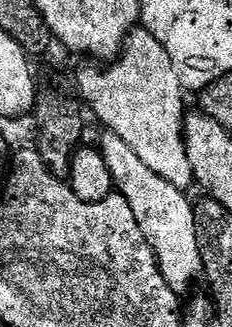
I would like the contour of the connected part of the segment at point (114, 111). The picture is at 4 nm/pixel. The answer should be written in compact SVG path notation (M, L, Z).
M136 28L131 31L126 42L123 43L123 51L114 62L107 65L87 64L79 70L79 86L77 82L77 94L85 103L86 109L91 110L107 125L106 129L112 134L121 136L141 161L148 168L153 168L161 180L169 180L178 190L190 191L195 177L193 167L189 165L189 156L185 152L185 140L183 139L183 97L185 91L177 72L173 68L173 60L169 60L169 52L161 48L161 40L157 40L148 30Z

